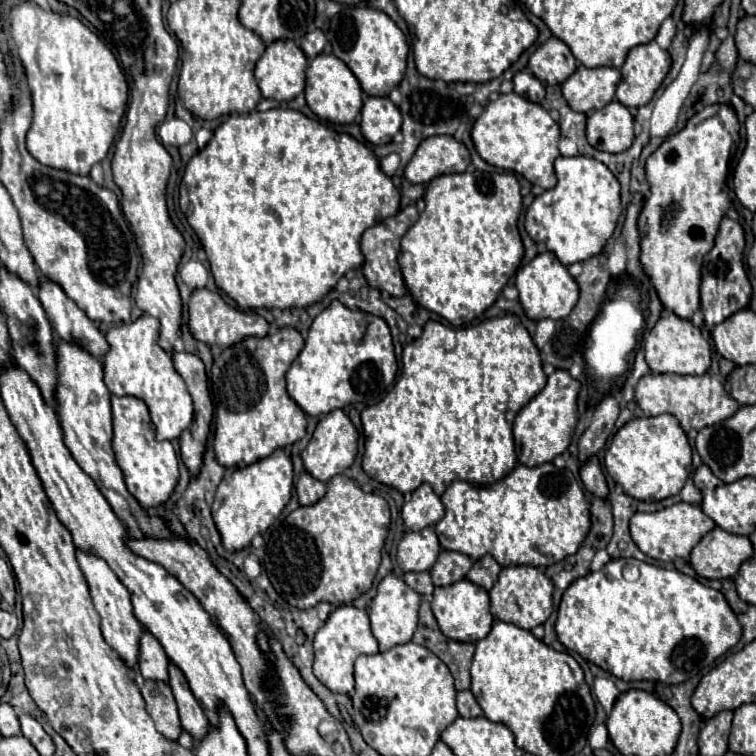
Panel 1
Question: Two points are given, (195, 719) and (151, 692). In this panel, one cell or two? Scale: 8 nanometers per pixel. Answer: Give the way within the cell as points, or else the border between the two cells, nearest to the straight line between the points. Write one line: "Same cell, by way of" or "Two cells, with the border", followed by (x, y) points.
Two cells, with the border (169, 684), (170, 689), (172, 690), (172, 693), (174, 694), (177, 703), (179, 718), (183, 730)

